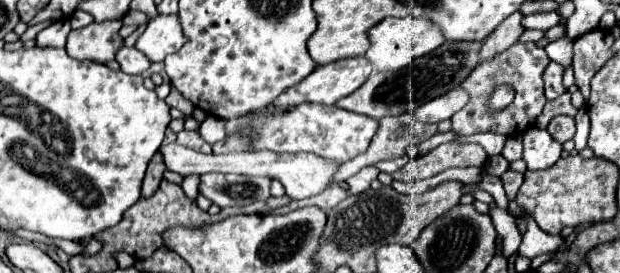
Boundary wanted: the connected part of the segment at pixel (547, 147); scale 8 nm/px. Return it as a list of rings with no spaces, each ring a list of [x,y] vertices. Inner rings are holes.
[[[531,127],[523,133],[523,159],[529,171],[543,171],[555,165],[563,147],[557,143],[547,129]]]

